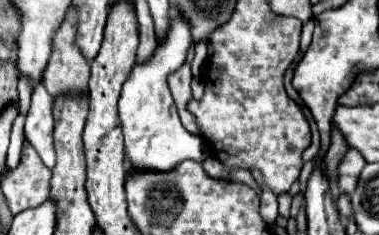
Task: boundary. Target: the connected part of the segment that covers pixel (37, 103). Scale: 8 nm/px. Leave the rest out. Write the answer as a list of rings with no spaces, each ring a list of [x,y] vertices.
[[[35,87],[31,97],[31,109],[25,119],[25,137],[37,149],[41,161],[53,169],[53,97],[45,87]]]

